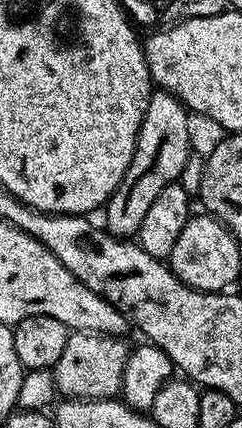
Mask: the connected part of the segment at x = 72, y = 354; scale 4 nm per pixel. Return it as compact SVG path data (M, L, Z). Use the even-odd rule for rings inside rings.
M94 331L72 332L67 341L67 349L63 349L63 357L59 357L57 364L51 368L58 392L70 399L111 399L120 396L123 369L131 350L130 344L125 344L125 341L116 335L96 335Z

